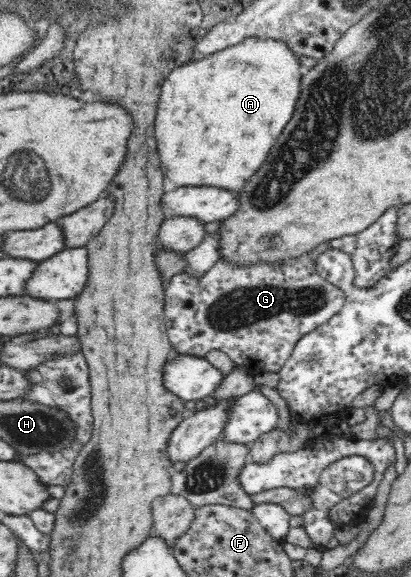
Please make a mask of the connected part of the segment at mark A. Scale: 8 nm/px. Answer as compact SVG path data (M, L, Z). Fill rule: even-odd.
M249 38L239 44L239 46L229 47L227 50L220 50L210 55L202 55L195 62L181 66L173 70L163 81L163 88L159 98L159 108L157 108L157 120L155 120L155 136L157 136L157 148L159 148L159 156L161 156L161 169L168 187L217 187L222 190L229 190L230 193L241 192L245 186L246 180L250 179L261 168L261 164L265 162L267 154L277 140L277 136L292 120L295 112L296 102L301 91L301 76L303 70L298 64L297 54L285 47L285 43L281 41L273 41L273 39L257 40L257 38Z

